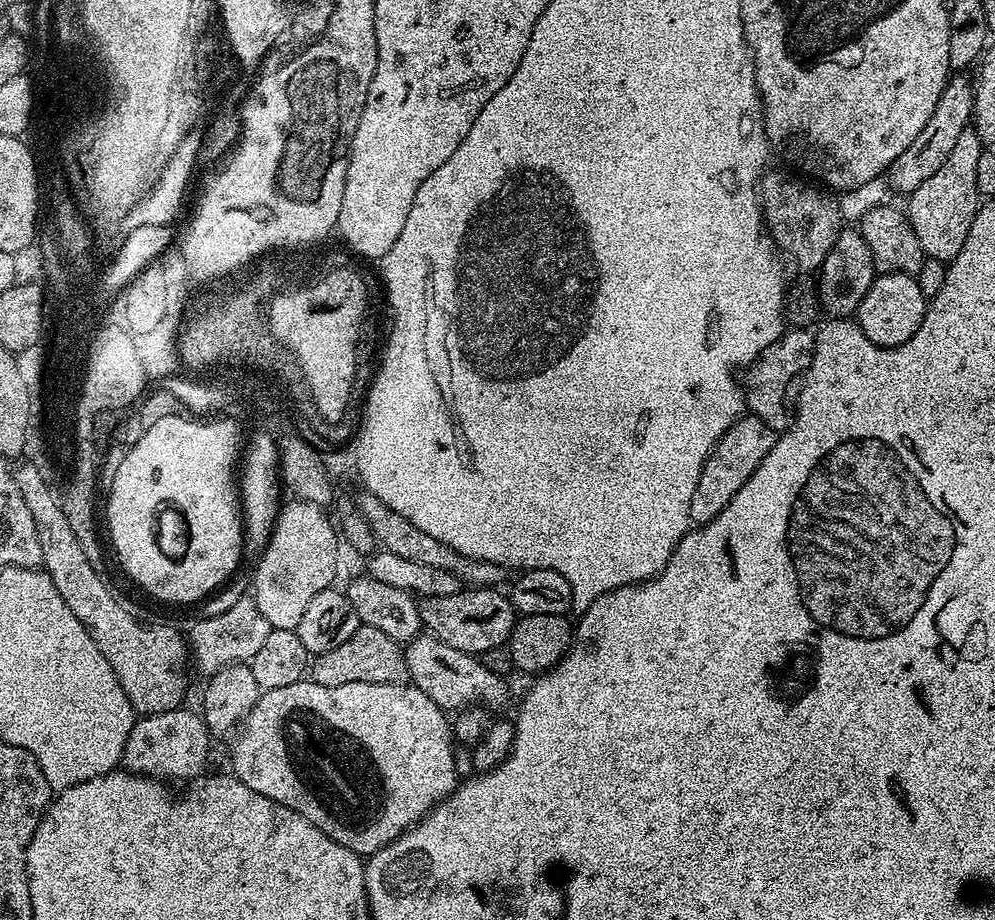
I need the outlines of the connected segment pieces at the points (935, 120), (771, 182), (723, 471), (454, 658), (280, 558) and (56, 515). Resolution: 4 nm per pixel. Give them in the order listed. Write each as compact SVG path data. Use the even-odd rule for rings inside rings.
M956 74L949 79L942 90L942 98L938 98L938 106L934 106L934 114L930 114L930 122L926 122L922 129L922 134L918 134L918 138L910 142L910 147L904 153L898 154L898 158L888 169L886 180L895 191L897 188L903 194L910 194L918 190L918 186L922 186L922 182L926 182L926 178L932 177L942 167L942 162L946 162L946 157L950 155L956 139L962 135L962 130L966 130L973 123L976 89L973 81L966 77L964 74Z
M765 171L764 175L760 177L758 185L766 227L772 233L772 238L776 242L777 249L787 259L789 256L802 271L815 273L819 269L821 262L826 258L826 254L830 254L830 246L834 246L834 241L838 239L838 234L842 227L840 201L831 191L825 190L815 183L804 182L808 184L800 185L794 177L787 176L784 172L772 171Z
M745 414L737 420L728 432L724 433L723 438L716 444L715 450L708 455L707 462L702 466L702 474L698 478L698 486L694 486L694 498L690 502L690 518L692 524L703 526L722 514L722 510L742 490L754 474L754 470L770 454L770 450L775 446L778 433L766 422L762 422L757 416Z
M421 634L409 640L404 648L404 657L409 681L439 708L463 710L481 704L485 709L493 710L508 700L508 688L504 685L507 683L501 677L490 674L475 655L454 650L454 646L446 646L446 642L434 635Z
M295 498L289 501L289 504L287 501L281 507L266 550L259 560L255 561L256 593L254 593L254 599L258 610L262 610L262 618L266 618L266 622L270 622L272 628L295 632L298 622L302 622L302 614L306 614L306 606L310 606L310 598L314 598L314 594L322 594L322 590L333 587L337 583L335 581L336 567L340 564L342 540L338 535L337 525L333 521L332 524L328 521L328 516L324 513L327 511L321 505Z
M30 462L15 465L14 475L16 485L26 498L26 506L34 518L34 526L38 530L38 546L42 546L42 558L40 559L43 571L48 573L50 582L54 582L54 590L62 594L62 602L74 610L74 618L82 622L82 626L94 638L94 646L102 650L102 658L110 662L110 670L118 678L126 698L130 698L133 710L140 716L153 716L166 710L174 710L185 703L184 695L188 692L188 668L190 669L190 644L184 636L172 624L163 624L160 620L155 620L152 616L140 616L136 608L131 608L128 604L123 604L114 593L108 589L108 584L103 575L94 571L90 566L89 559L86 558L85 551L81 550L76 541L78 535L69 531L69 526L65 523L65 515L61 508L61 501L56 501L57 493L55 491L45 490L44 484L41 484L40 478Z

